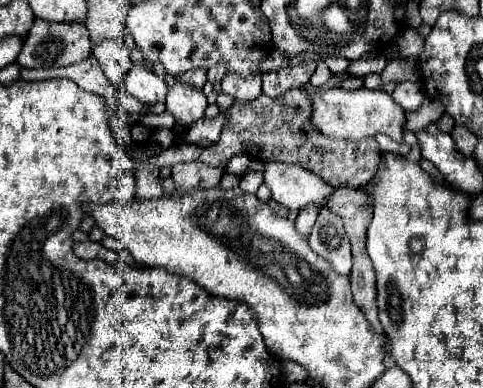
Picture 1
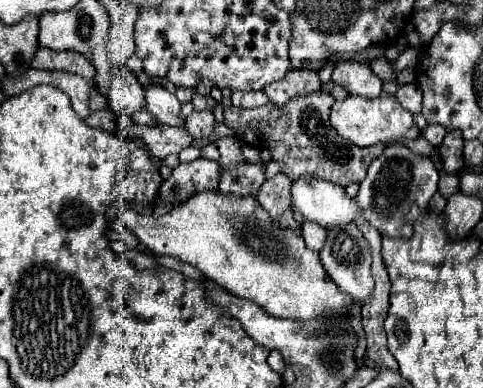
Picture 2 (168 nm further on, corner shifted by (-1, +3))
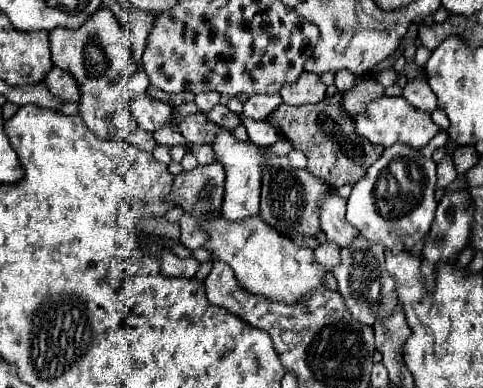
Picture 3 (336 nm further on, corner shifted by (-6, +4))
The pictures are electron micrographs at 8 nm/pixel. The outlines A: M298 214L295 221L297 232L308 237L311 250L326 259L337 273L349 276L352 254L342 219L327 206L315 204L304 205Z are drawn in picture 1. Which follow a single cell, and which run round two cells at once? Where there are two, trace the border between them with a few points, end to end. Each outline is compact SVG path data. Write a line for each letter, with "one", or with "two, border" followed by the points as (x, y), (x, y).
A: two, border (320, 207), (308, 232), (308, 236)

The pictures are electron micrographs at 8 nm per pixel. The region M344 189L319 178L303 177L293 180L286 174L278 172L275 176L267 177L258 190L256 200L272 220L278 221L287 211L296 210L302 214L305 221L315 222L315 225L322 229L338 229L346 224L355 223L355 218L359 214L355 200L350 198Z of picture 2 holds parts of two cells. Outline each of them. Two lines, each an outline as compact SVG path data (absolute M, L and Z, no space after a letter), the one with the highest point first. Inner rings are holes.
M278 172L275 176L267 177L258 190L256 200L272 220L278 221L287 211L293 211L291 196L293 182L295 182L293 178Z
M303 177L295 180L291 189L293 211L300 212L305 221L315 222L322 229L338 229L355 223L359 214L355 200L346 194L345 188L319 178Z

